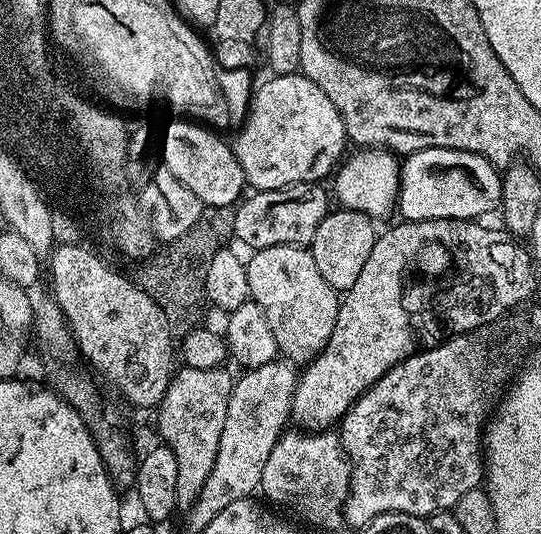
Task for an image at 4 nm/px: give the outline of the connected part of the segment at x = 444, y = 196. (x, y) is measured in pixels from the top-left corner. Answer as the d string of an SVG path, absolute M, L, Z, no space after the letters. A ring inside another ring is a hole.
M429 147L416 153L406 154L399 171L398 216L405 221L469 221L483 219L486 213L500 208L503 200L503 179L500 170L489 163L481 155L473 151L446 149L445 147Z

